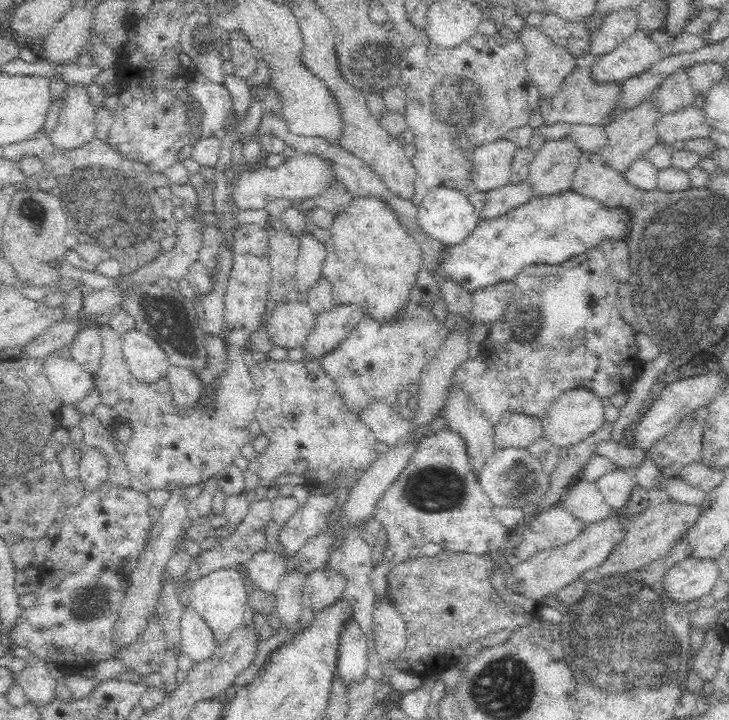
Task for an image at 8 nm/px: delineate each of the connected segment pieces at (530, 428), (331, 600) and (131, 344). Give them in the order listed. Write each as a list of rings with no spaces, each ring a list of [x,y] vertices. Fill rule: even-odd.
[[[506,411],[495,424],[496,448],[518,447],[526,449],[540,436],[544,436],[542,421],[536,416],[518,411]]]
[[[328,568],[307,574],[307,580],[302,588],[302,609],[320,612],[338,601],[343,601],[343,591],[346,579]]]
[[[135,328],[121,335],[121,339],[124,364],[136,381],[155,384],[165,376],[171,364],[153,338]]]

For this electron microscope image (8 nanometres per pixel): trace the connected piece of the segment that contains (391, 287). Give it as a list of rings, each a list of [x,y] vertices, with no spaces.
[[[365,196],[365,197],[353,197],[350,201],[346,202],[346,207],[342,212],[339,212],[333,220],[332,227],[328,232],[328,238],[324,241],[324,247],[326,248],[326,258],[322,263],[321,274],[329,280],[332,285],[332,296],[335,304],[354,304],[366,311],[366,316],[372,317],[376,320],[388,320],[395,317],[408,302],[408,295],[414,282],[416,282],[417,274],[422,270],[421,264],[421,249],[416,243],[416,240],[411,236],[409,231],[400,223],[400,217],[396,213],[396,209],[388,204],[386,201],[380,199],[377,196]]]

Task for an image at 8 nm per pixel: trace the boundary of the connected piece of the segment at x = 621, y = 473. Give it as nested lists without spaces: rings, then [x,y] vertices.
[[[614,468],[608,474],[604,474],[596,484],[605,503],[614,514],[625,510],[626,503],[630,501],[632,489],[637,485],[633,476],[620,468]]]

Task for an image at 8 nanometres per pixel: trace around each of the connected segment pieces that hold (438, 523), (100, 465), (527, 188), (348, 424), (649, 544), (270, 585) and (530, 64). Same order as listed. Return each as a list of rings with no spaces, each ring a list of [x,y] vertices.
[[[436,431],[423,438],[415,446],[404,470],[381,494],[371,516],[384,528],[390,542],[382,562],[371,574],[375,594],[384,596],[388,591],[388,576],[398,567],[398,560],[406,560],[410,546],[436,542],[443,550],[470,552],[486,555],[497,550],[504,551],[504,541],[509,529],[496,520],[497,508],[482,490],[477,475],[468,464],[464,439],[455,432]]]
[[[84,447],[77,477],[87,491],[98,488],[108,478],[108,455],[100,448]]]
[[[528,180],[508,183],[486,192],[484,210],[478,214],[489,219],[504,214],[508,209],[520,206],[534,197],[534,187]]]
[[[268,356],[263,362],[250,367],[249,371],[258,395],[255,420],[260,426],[260,434],[268,437],[269,445],[262,454],[249,461],[247,471],[243,474],[245,488],[268,488],[280,474],[298,474],[312,490],[314,486],[318,486],[318,482],[343,480],[352,483],[378,460],[382,447],[374,433],[360,418],[351,414],[343,403],[336,384],[322,370],[317,360],[296,362],[286,358],[277,361]]]
[[[665,500],[655,507],[644,505],[645,511],[636,518],[626,518],[623,522],[624,536],[612,547],[608,556],[596,568],[580,574],[579,580],[588,584],[611,575],[629,574],[649,565],[654,559],[667,555],[671,544],[700,516],[699,505],[691,505],[674,500]]]
[[[265,549],[251,556],[244,564],[250,579],[260,591],[274,593],[283,574],[288,570],[286,558],[274,551]]]
[[[524,22],[517,38],[525,46],[526,68],[532,82],[536,85],[541,99],[550,101],[561,90],[564,79],[578,66],[580,60],[570,54],[566,47],[554,44],[536,25]]]

